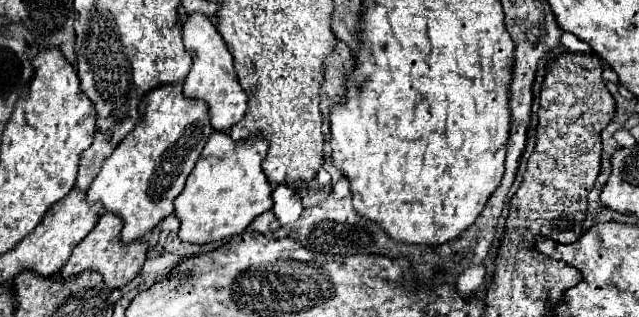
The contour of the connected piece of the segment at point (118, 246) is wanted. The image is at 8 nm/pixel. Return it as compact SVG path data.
M100 215L96 227L86 235L86 239L82 239L82 243L70 255L68 263L62 267L60 277L66 279L66 277L80 275L82 271L92 269L102 275L106 287L110 287L110 289L120 289L126 283L130 283L146 261L148 245L146 245L146 241L142 241L142 243L130 243L130 247L122 247L122 239L118 239L120 229L122 229L122 221L116 215Z

